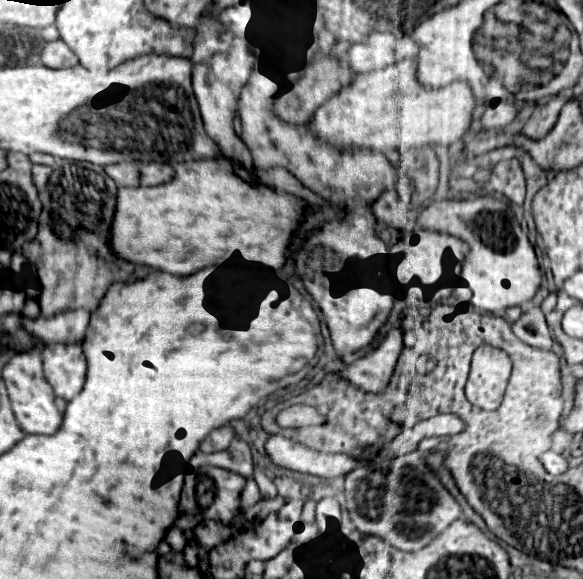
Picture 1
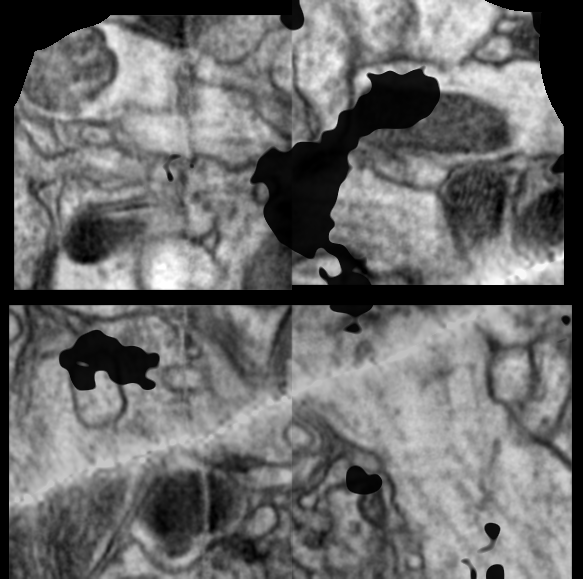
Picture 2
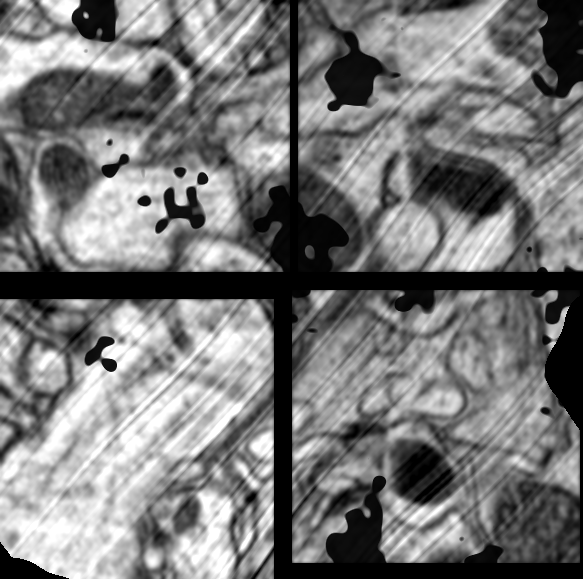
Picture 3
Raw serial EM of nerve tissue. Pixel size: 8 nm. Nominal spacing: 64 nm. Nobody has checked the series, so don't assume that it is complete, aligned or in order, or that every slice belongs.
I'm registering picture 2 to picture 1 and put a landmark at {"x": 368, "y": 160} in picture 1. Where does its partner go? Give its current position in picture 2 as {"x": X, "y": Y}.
{"x": 223, "y": 164}

